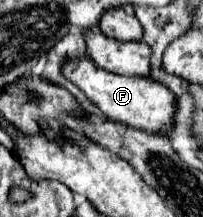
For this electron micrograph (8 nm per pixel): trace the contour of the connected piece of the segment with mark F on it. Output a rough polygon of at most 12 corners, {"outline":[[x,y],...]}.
{"outline":[[69,58],[61,72],[111,120],[173,124],[175,96],[143,76]]}

